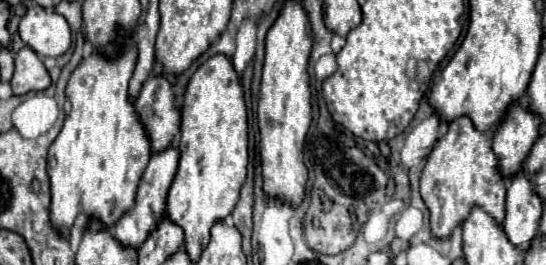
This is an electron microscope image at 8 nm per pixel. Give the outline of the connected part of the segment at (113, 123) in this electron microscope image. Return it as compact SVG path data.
M129 38L121 56L109 60L101 54L91 54L69 78L67 98L71 102L71 112L47 156L51 182L49 218L59 234L69 232L81 212L113 228L135 204L137 184L151 158L151 144L127 96L133 68L135 42Z

